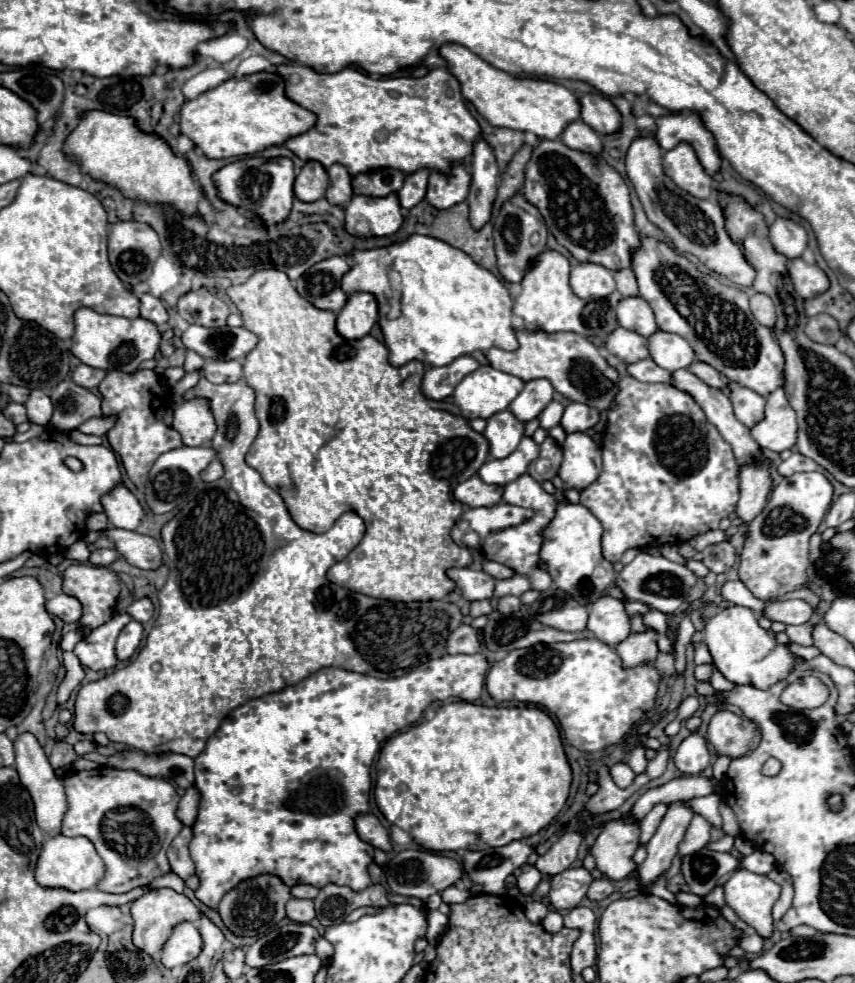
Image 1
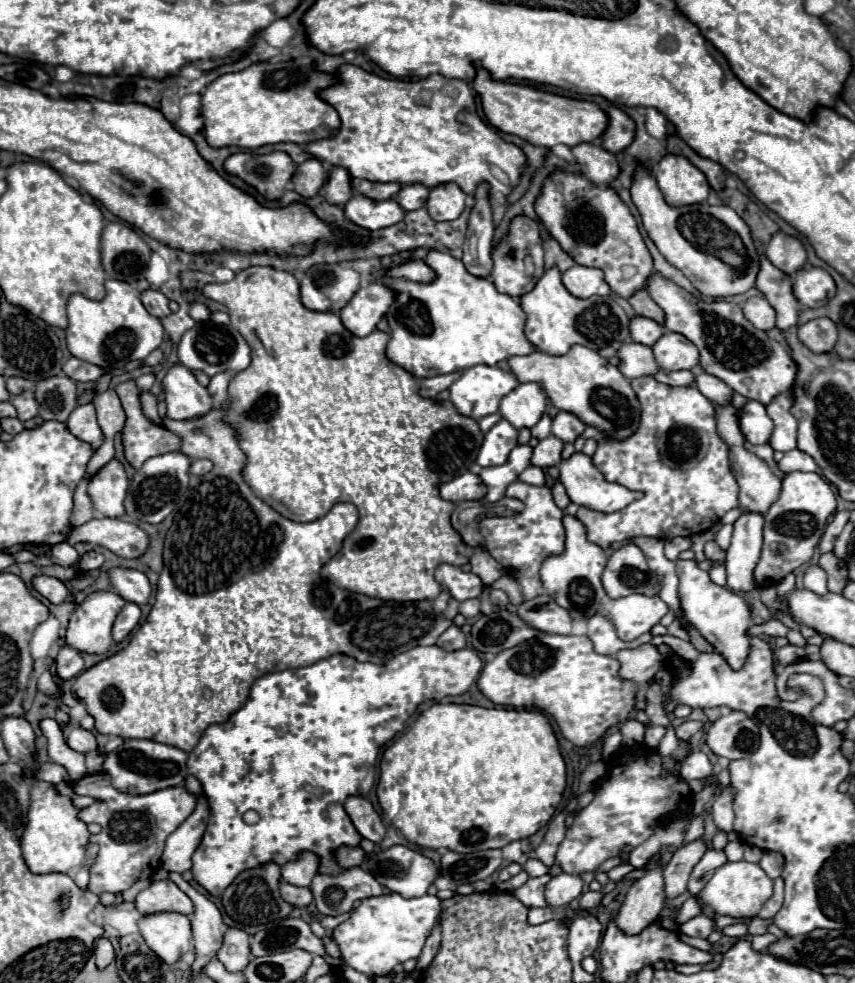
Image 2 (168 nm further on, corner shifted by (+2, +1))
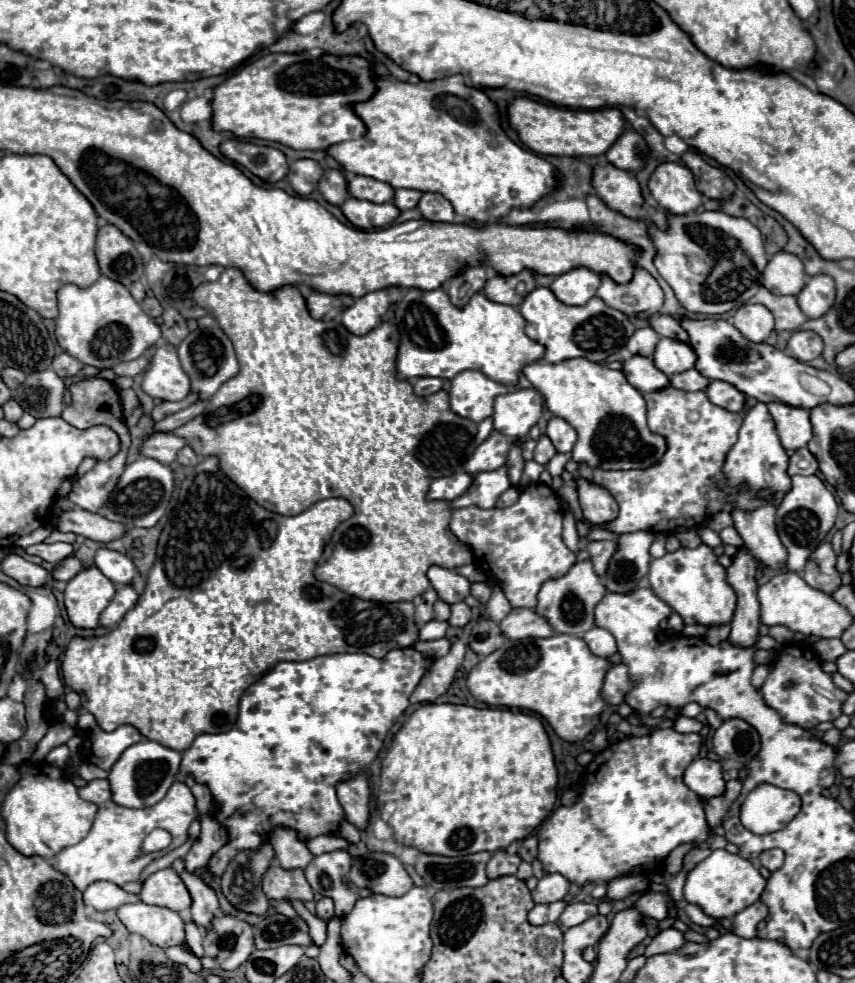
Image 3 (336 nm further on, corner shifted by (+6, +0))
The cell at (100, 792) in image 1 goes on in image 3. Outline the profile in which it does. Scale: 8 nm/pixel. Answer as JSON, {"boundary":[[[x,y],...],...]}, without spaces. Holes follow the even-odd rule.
{"boundary":[[[95,779],[95,781],[87,783],[85,787],[79,789],[79,795],[85,801],[97,803],[99,811],[97,811],[95,823],[83,841],[79,841],[77,845],[65,847],[61,853],[57,853],[51,859],[51,865],[57,871],[65,873],[79,891],[85,891],[87,885],[91,885],[95,881],[111,881],[115,885],[123,885],[127,881],[137,881],[141,871],[153,859],[177,849],[179,845],[183,845],[187,841],[187,829],[195,819],[195,797],[185,783],[173,783],[171,789],[167,791],[167,795],[149,809],[129,809],[129,807],[121,807],[121,805],[113,803],[107,779]],[[153,829],[169,831],[173,841],[165,851],[143,855],[141,853],[143,839]]]}

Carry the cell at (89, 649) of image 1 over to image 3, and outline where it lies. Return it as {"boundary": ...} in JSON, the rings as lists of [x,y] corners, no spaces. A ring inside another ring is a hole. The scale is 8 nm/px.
{"boundary":[[[83,569],[65,587],[65,609],[77,629],[97,629],[99,615],[113,599],[115,585],[97,569]]]}

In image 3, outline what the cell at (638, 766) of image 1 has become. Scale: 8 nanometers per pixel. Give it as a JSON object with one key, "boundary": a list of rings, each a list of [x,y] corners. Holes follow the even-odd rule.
{"boundary":[[[715,849],[705,861],[701,861],[689,875],[685,883],[685,901],[699,905],[707,915],[721,919],[721,917],[735,917],[741,909],[759,901],[765,889],[765,877],[753,867],[751,861],[743,859],[741,855],[733,855],[725,849]]]}

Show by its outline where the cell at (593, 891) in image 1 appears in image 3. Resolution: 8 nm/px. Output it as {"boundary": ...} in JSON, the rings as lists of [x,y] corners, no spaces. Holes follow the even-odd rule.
{"boundary":[[[577,901],[565,907],[565,911],[559,917],[559,923],[563,927],[573,927],[583,923],[585,919],[597,915],[597,903],[585,903],[585,901]]]}

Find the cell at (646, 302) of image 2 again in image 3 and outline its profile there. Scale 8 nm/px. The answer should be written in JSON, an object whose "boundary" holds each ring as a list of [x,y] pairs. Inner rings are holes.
{"boundary":[[[655,313],[651,317],[647,317],[647,323],[661,335],[661,337],[671,337],[671,339],[677,339],[677,341],[685,341],[687,343],[687,333],[681,329],[681,325],[669,317],[669,315],[663,315],[663,313]]]}

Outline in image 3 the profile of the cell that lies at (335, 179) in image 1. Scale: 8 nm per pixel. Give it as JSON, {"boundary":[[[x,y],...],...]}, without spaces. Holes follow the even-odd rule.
{"boundary":[[[331,169],[323,175],[323,179],[319,181],[319,191],[323,195],[323,199],[331,205],[343,205],[343,201],[347,199],[347,179],[339,169]]]}

